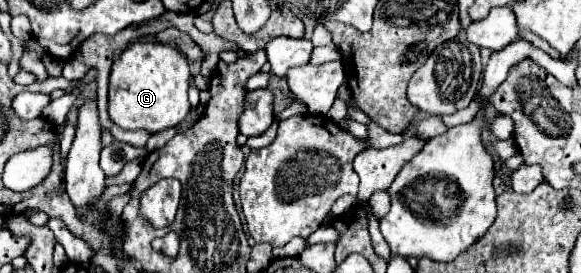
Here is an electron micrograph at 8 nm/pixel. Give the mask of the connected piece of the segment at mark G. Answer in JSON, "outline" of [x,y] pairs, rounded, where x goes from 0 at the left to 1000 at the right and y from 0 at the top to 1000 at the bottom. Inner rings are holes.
{"outline":[[[229,154],[222,161],[194,227],[188,278],[188,425],[191,440],[215,476],[256,476],[277,484],[284,469],[298,469],[325,418],[329,381],[322,359],[325,322],[325,220],[291,161],[256,161],[256,154]]]}

